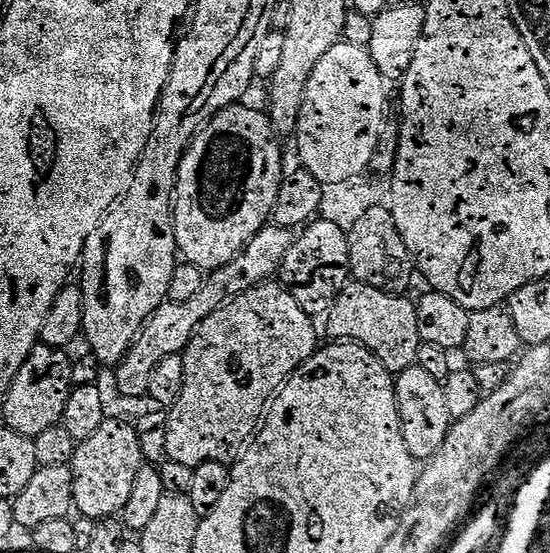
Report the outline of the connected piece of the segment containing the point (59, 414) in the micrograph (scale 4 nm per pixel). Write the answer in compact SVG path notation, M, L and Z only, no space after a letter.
M37 343L32 349L26 362L12 379L10 390L2 402L3 423L7 428L23 436L35 438L38 434L42 434L42 430L55 428L63 421L70 391L68 379L72 376L72 368L68 365L68 354L67 351L51 348L42 343Z

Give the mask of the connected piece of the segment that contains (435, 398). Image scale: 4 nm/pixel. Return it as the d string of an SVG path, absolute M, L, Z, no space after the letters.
M410 366L395 377L396 405L402 422L402 438L406 438L406 450L417 462L427 462L438 455L453 426L452 415L446 406L446 390L441 377L428 368Z

